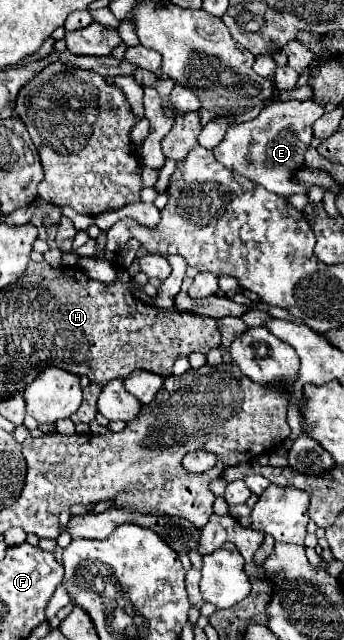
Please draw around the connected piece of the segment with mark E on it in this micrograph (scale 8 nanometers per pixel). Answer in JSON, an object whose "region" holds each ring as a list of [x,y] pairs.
{"region":[[[277,90],[267,100],[261,114],[249,122],[229,126],[225,138],[219,146],[213,148],[215,158],[227,166],[231,172],[247,176],[249,180],[265,186],[269,192],[289,198],[291,194],[307,192],[305,186],[293,180],[295,172],[303,166],[303,154],[313,140],[313,122],[325,114],[323,106],[307,100],[277,100]]]}

